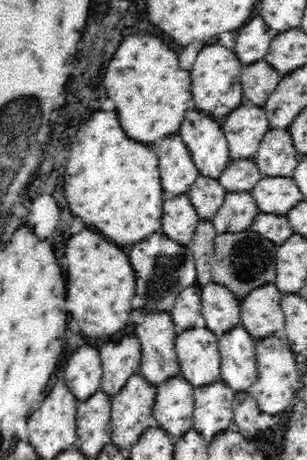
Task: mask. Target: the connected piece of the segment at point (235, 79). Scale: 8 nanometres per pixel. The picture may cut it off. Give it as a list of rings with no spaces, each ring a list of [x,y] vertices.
[[[219,38],[213,43],[203,45],[190,70],[194,107],[209,112],[215,120],[219,120],[241,105],[244,96],[240,80],[243,64],[237,52],[227,47]]]

